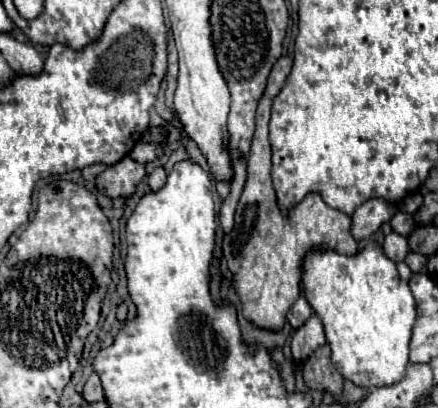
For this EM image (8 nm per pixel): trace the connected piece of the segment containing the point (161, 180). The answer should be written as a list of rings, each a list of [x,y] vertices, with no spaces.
[[[157,167],[149,177],[147,177],[147,185],[151,191],[159,191],[163,185],[165,185],[165,179],[167,179],[167,173],[163,167]]]

